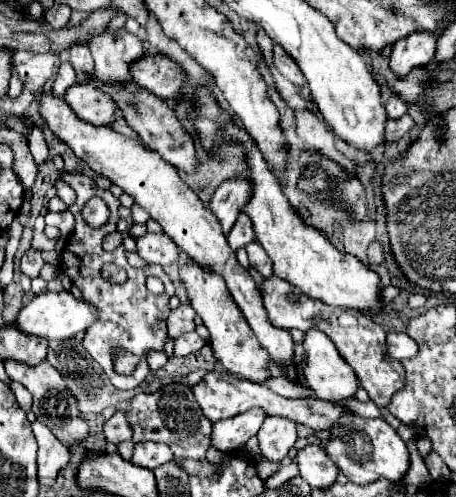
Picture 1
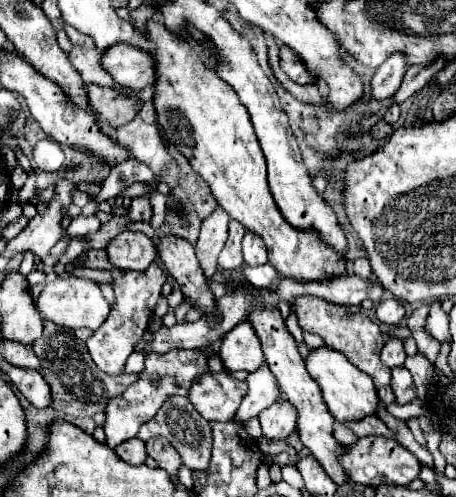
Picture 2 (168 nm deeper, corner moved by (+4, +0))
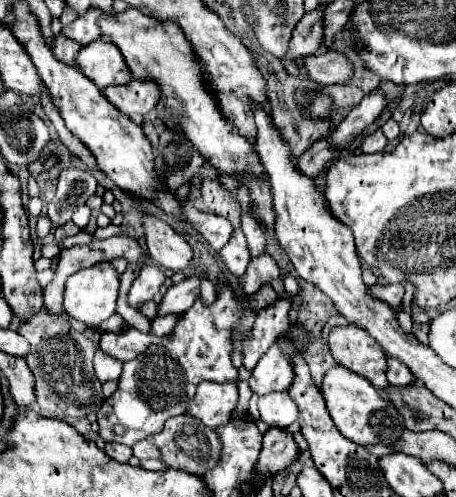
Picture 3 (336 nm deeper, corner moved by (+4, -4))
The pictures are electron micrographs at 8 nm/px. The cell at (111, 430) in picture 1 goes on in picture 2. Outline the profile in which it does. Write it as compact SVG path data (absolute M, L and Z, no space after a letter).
M170 350L166 354L150 352L144 360L144 370L138 374L138 380L126 388L122 396L116 396L106 406L106 422L104 422L104 434L106 434L106 446L116 448L118 444L136 438L142 424L154 418L154 414L160 410L160 406L170 396L188 396L188 390L192 382L208 372L208 352L200 350Z

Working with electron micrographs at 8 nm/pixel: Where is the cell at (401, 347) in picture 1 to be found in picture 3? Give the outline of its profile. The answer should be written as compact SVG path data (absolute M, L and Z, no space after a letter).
M388 356L388 370L386 370L388 382L392 386L406 386L412 380L412 372L410 368L406 368L406 364L402 364L400 360L394 360L394 356Z

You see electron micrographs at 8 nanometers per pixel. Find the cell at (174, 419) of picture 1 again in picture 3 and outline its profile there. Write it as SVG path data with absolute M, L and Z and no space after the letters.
M188 412L166 420L162 432L150 436L148 442L156 444L162 450L162 460L170 468L186 470L194 476L202 476L206 470L214 468L218 458L220 458L220 448L222 448L222 444L218 440L218 434L212 428L204 426L200 420L194 420L194 416L190 416Z

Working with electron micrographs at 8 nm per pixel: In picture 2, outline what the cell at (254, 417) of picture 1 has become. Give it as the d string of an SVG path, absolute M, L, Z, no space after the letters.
M262 364L256 372L252 372L246 378L246 384L248 384L248 392L234 418L238 422L246 422L246 420L258 416L258 412L262 412L262 408L270 406L280 396L280 386L274 380L274 376L266 364Z

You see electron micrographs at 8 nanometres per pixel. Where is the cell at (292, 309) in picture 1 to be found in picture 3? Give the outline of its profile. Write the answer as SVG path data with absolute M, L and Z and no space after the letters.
M354 324L332 328L328 346L340 366L364 376L374 388L386 390L390 386L386 380L386 354L368 332L362 332L362 328Z

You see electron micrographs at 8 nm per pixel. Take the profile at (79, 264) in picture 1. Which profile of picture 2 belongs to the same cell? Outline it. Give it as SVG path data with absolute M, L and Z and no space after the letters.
M152 262L144 272L128 270L122 278L114 282L116 292L116 304L110 310L108 320L86 340L86 346L90 350L90 356L94 358L96 366L106 374L122 374L122 368L128 360L128 356L134 352L134 340L142 338L150 316L154 312L156 300L162 292L162 284L166 282L166 274L160 268L158 262Z

